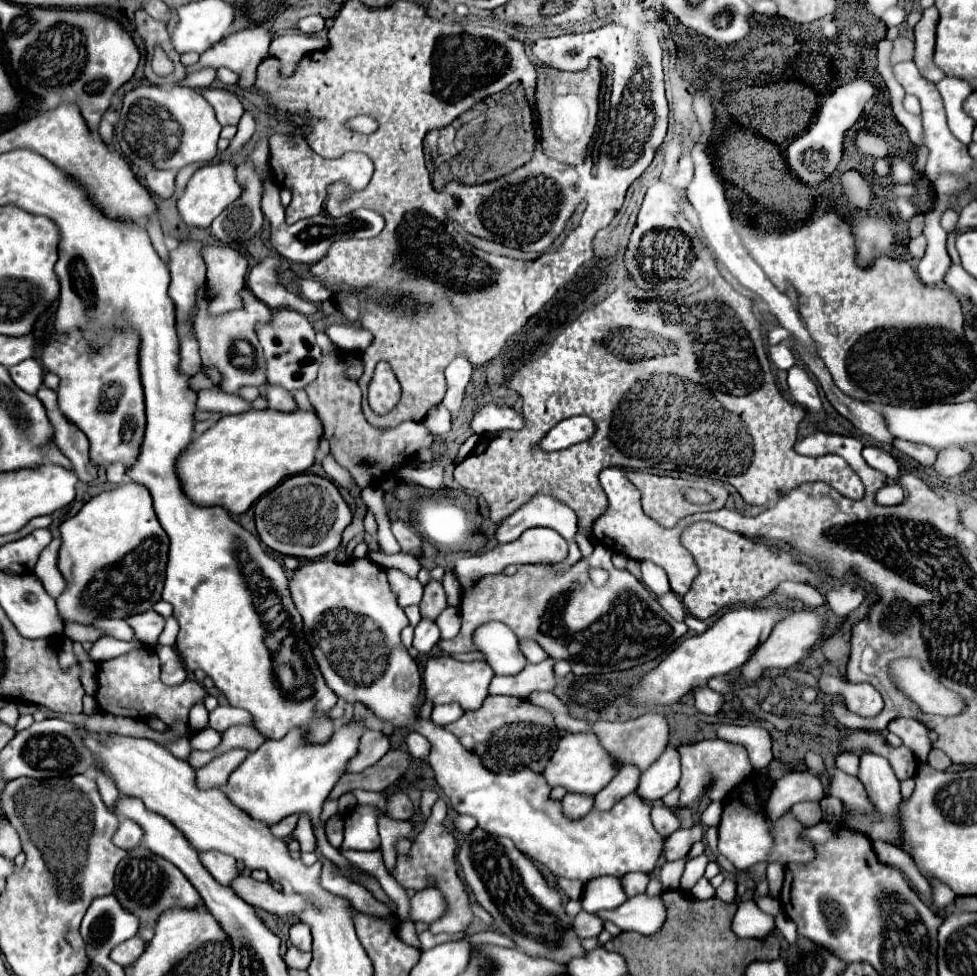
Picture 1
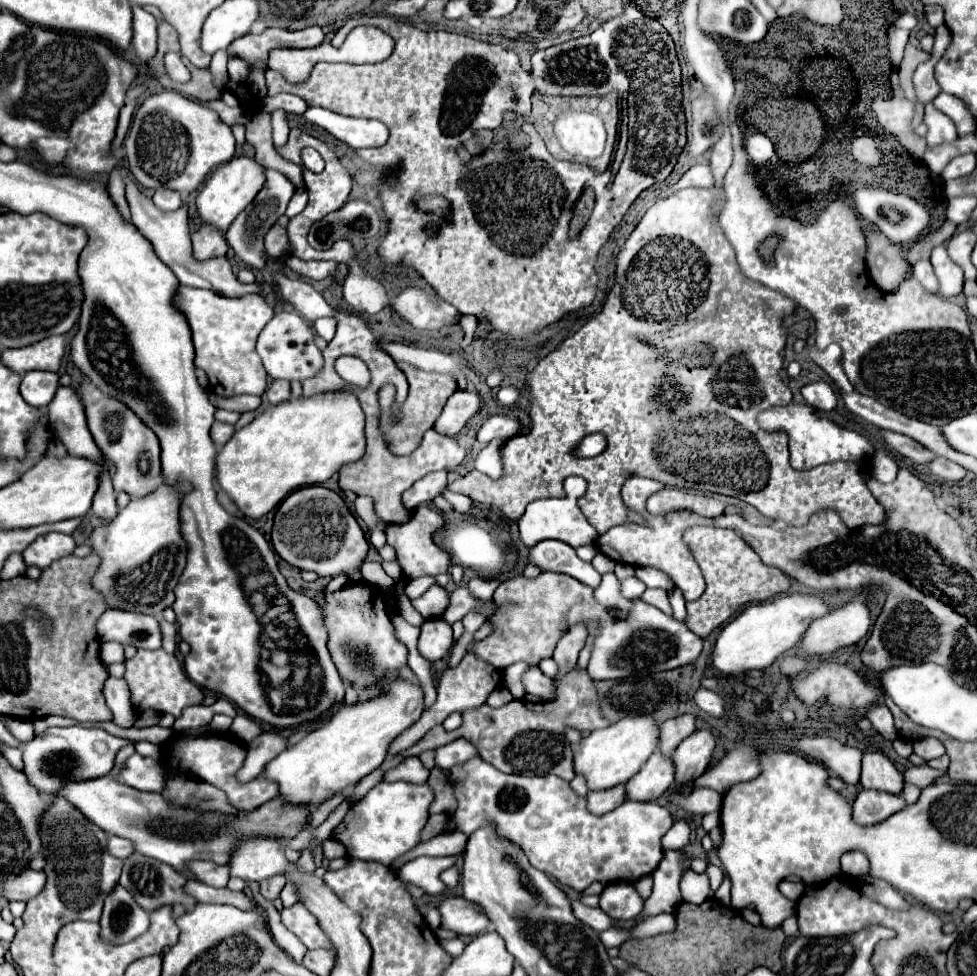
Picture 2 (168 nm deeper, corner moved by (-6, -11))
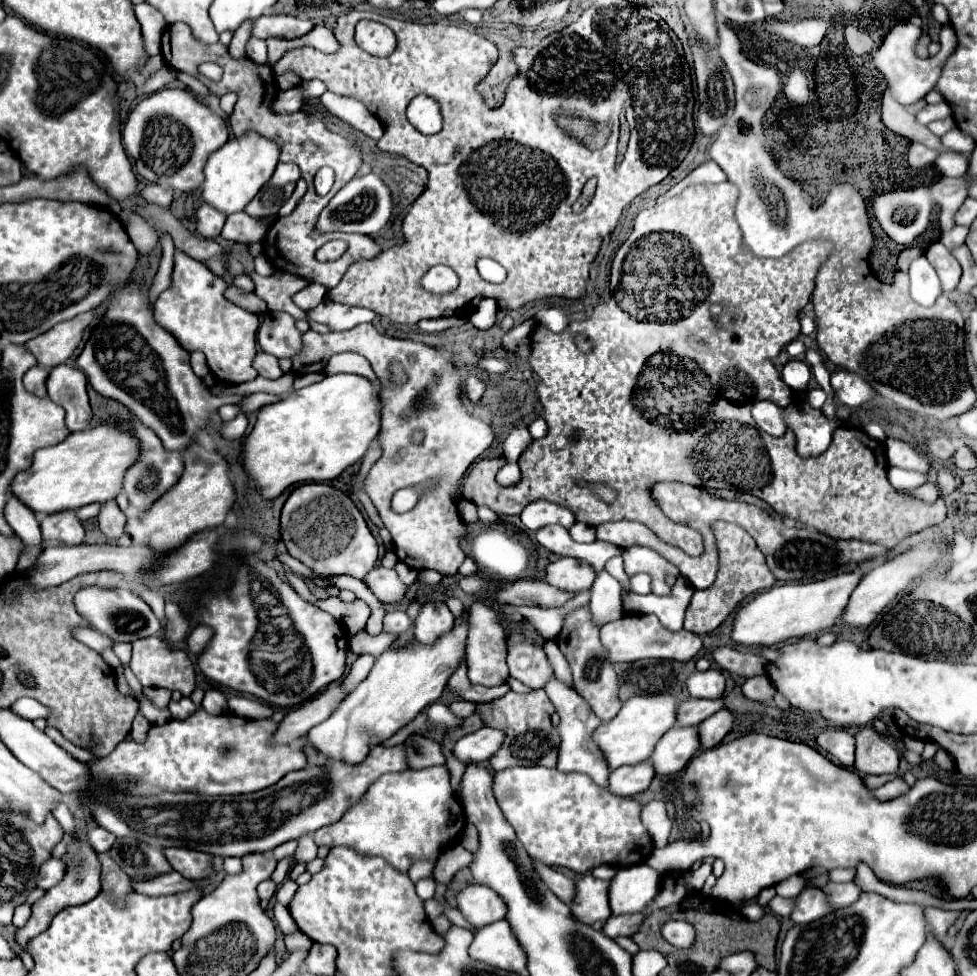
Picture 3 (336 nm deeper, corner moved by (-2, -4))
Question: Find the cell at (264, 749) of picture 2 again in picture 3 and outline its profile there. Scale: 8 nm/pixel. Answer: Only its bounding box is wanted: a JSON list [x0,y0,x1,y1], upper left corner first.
[276,683,346,743]

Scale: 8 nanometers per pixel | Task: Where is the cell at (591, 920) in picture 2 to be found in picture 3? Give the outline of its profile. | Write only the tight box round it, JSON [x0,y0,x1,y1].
[534,859,576,903]

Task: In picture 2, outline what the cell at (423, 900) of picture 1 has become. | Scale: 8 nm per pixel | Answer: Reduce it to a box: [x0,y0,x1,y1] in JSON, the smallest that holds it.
[438,898,488,936]

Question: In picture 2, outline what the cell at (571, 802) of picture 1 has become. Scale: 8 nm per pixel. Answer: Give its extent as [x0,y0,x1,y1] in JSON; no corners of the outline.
[586,786,626,816]

